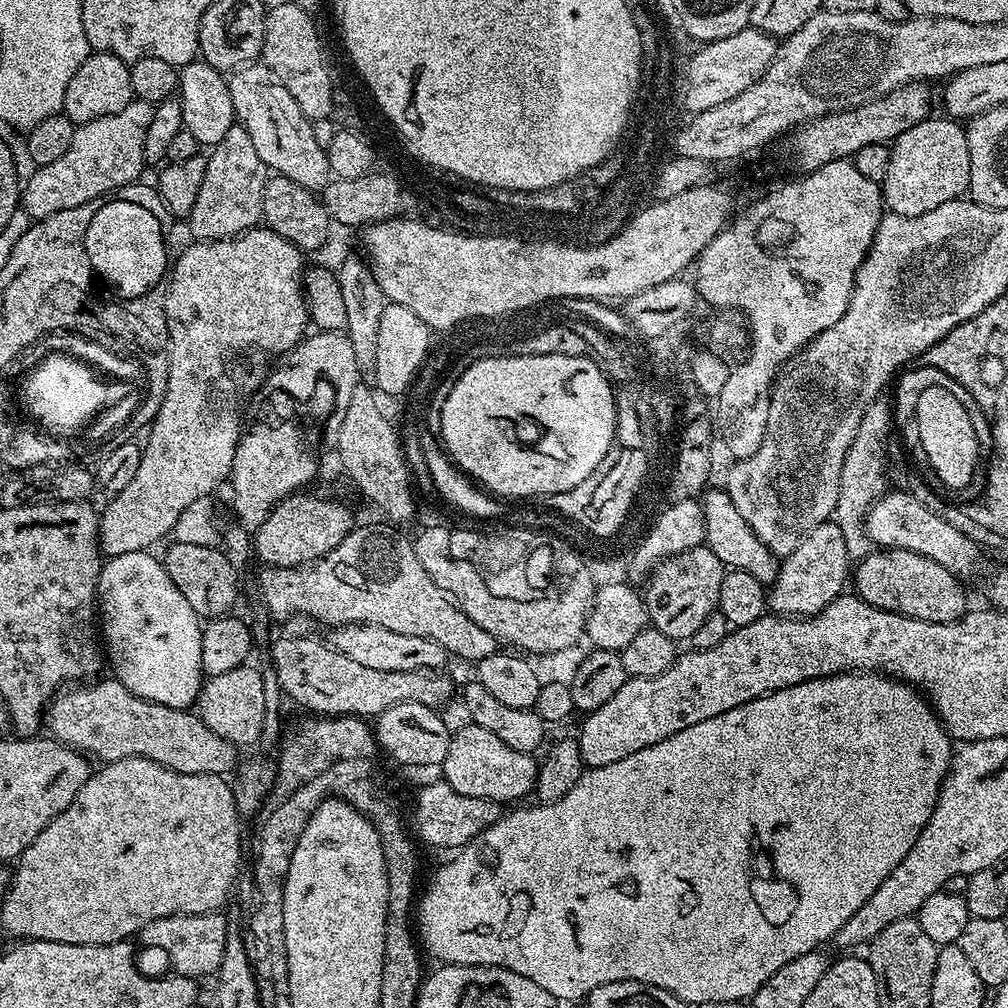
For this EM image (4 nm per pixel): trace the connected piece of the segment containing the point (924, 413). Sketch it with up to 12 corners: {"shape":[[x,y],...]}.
{"shape":[[953,389],[916,399],[927,467],[948,488],[976,476],[982,437]]}

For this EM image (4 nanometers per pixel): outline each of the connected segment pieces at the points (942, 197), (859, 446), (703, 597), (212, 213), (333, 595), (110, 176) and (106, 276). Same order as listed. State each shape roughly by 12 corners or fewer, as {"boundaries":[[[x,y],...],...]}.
{"boundaries":[[[929,118],[891,141],[888,212],[963,197],[966,131]],[[894,408],[866,410],[842,462],[834,523],[849,561],[873,551],[868,507],[889,491]],[[707,546],[661,560],[649,625],[691,641],[717,611],[724,563]],[[238,122],[206,156],[197,241],[261,223],[270,169]],[[391,523],[263,569],[273,621],[373,624],[475,662],[498,650]],[[153,105],[79,125],[22,188],[33,221],[141,179]],[[110,208],[88,228],[87,260],[117,301],[147,297],[164,256],[110,232]]]}

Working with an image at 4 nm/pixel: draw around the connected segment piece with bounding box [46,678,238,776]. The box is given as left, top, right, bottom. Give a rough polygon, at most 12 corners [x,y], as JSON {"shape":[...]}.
{"shape":[[120,680],[69,687],[46,710],[60,743],[100,762],[141,756],[224,776],[237,745],[195,711]]}

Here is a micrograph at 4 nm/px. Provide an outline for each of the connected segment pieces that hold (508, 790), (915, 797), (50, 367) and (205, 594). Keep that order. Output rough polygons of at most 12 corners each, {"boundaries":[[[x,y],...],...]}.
{"boundaries":[[[468,722],[455,729],[442,778],[458,794],[516,800],[538,760]],[[911,684],[754,698],[505,811],[444,964],[747,1001],[922,834]],[[51,353],[24,400],[52,430],[135,393],[125,380]],[[169,543],[166,574],[197,617],[233,611],[240,580],[219,547]]]}

